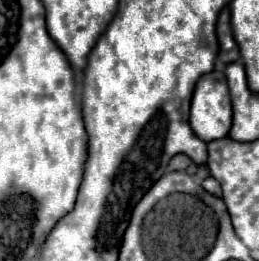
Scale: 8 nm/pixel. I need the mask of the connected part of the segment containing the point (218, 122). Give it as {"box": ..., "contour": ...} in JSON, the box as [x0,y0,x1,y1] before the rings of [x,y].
{"box":[190,69,232,141],"contour":[[[214,69],[202,79],[198,79],[192,109],[190,109],[190,127],[202,141],[214,141],[228,135],[232,125],[232,103],[226,83],[226,75],[220,69]]]}

